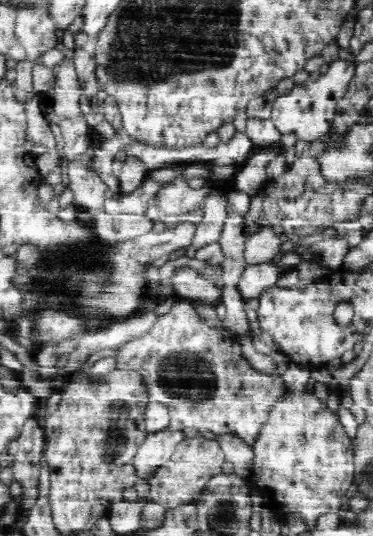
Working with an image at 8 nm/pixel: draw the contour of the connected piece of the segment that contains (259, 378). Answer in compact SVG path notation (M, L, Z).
M178 299L172 310L160 316L152 330L116 350L114 360L117 370L134 370L144 378L150 400L167 405L171 427L196 428L216 435L230 432L242 436L251 445L267 410L276 397L286 392L286 386L282 376L264 374L249 366L238 342L238 337L228 329L216 331L208 327L190 303Z

